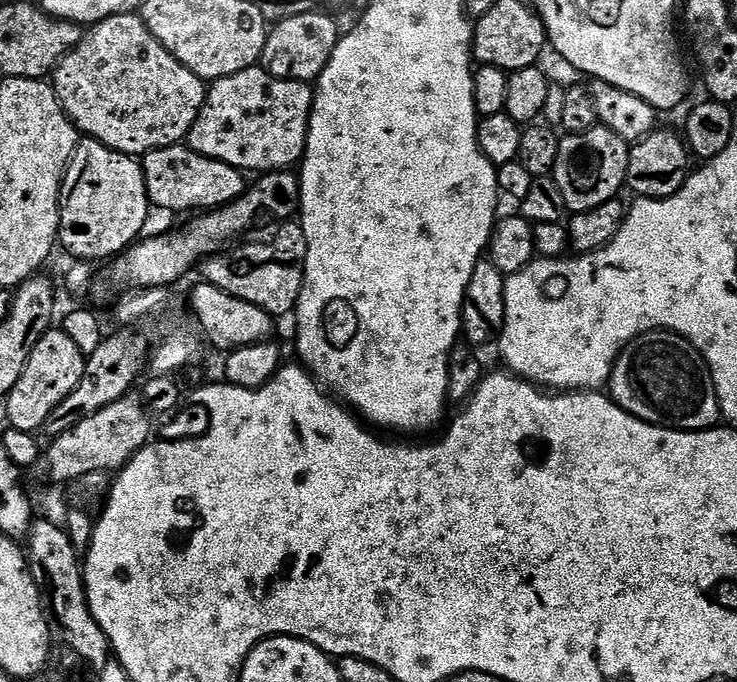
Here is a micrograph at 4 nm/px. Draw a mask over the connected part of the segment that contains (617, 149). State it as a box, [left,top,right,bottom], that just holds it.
[554,126,629,213]

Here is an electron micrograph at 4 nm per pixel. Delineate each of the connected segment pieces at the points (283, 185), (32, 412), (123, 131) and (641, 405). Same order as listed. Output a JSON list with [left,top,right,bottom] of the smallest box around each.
[[90,170,300,300],[6,330,85,433],[50,12,206,158],[606,332,721,432]]

